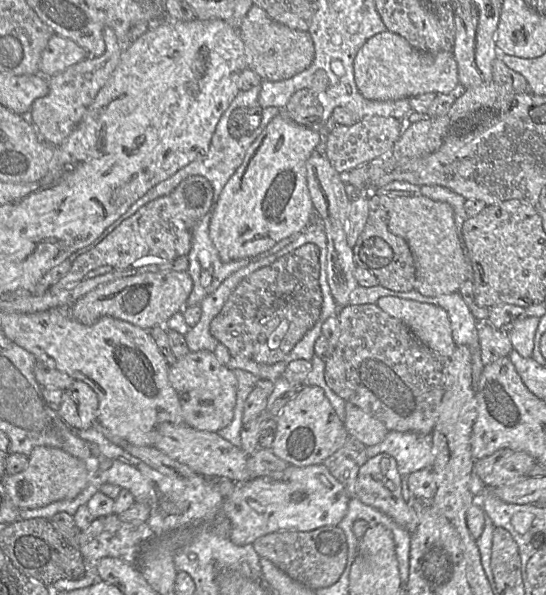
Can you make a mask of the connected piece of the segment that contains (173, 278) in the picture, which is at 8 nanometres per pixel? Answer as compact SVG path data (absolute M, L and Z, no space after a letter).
M187 271L144 272L98 286L73 303L69 312L84 325L92 325L103 316L111 316L150 330L156 325L164 325L174 314L183 312L192 289L193 280Z

